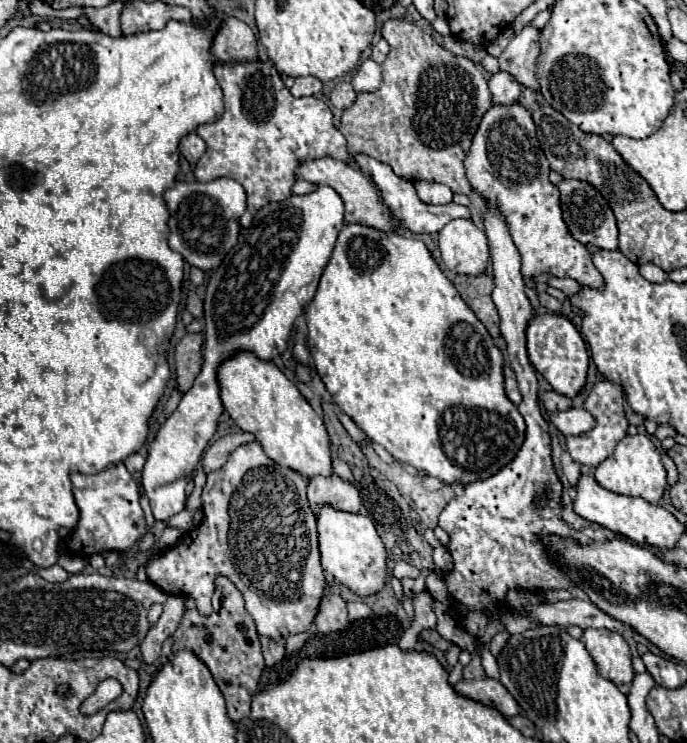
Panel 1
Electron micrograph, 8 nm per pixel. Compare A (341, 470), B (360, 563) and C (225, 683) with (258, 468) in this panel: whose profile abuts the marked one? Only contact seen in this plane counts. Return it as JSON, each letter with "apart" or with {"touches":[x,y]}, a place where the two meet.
{"A":"apart","B":{"touches":[318,548]},"C":{"touches":[242,597]}}

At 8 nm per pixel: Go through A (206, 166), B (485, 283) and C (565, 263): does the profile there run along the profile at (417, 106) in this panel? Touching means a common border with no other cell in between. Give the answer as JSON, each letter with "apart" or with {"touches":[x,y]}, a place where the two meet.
{"A":{"touches":[346,142]},"B":"apart","C":{"touches":[470,146]}}

